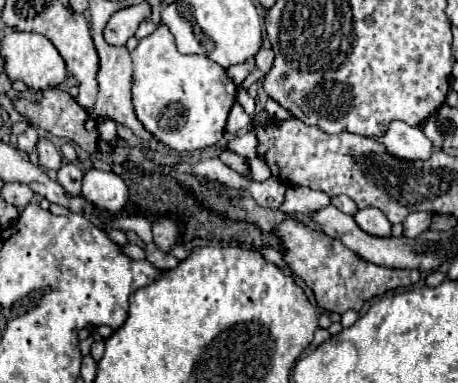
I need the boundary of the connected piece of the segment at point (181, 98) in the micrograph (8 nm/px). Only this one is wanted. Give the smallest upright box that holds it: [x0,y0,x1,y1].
[131,24,237,152]

